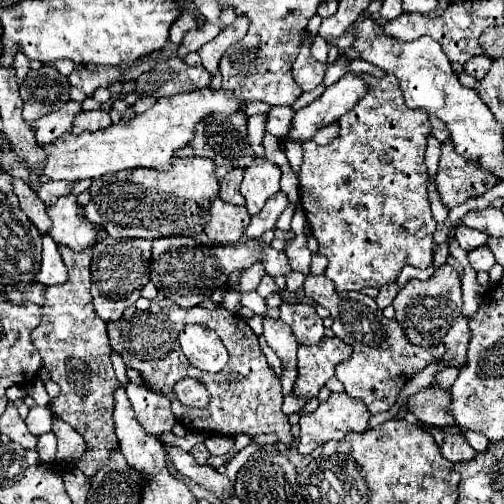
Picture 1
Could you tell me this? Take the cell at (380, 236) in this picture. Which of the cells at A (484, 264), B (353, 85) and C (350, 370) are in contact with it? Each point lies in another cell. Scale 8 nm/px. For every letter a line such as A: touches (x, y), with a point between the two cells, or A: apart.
A: apart
B: touches (364, 82)
C: touches (337, 288)

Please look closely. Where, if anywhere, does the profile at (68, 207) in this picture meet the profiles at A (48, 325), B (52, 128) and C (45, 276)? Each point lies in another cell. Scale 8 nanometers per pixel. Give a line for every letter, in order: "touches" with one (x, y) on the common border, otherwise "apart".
A: touches (72, 249)
B: apart
C: touches (53, 238)

